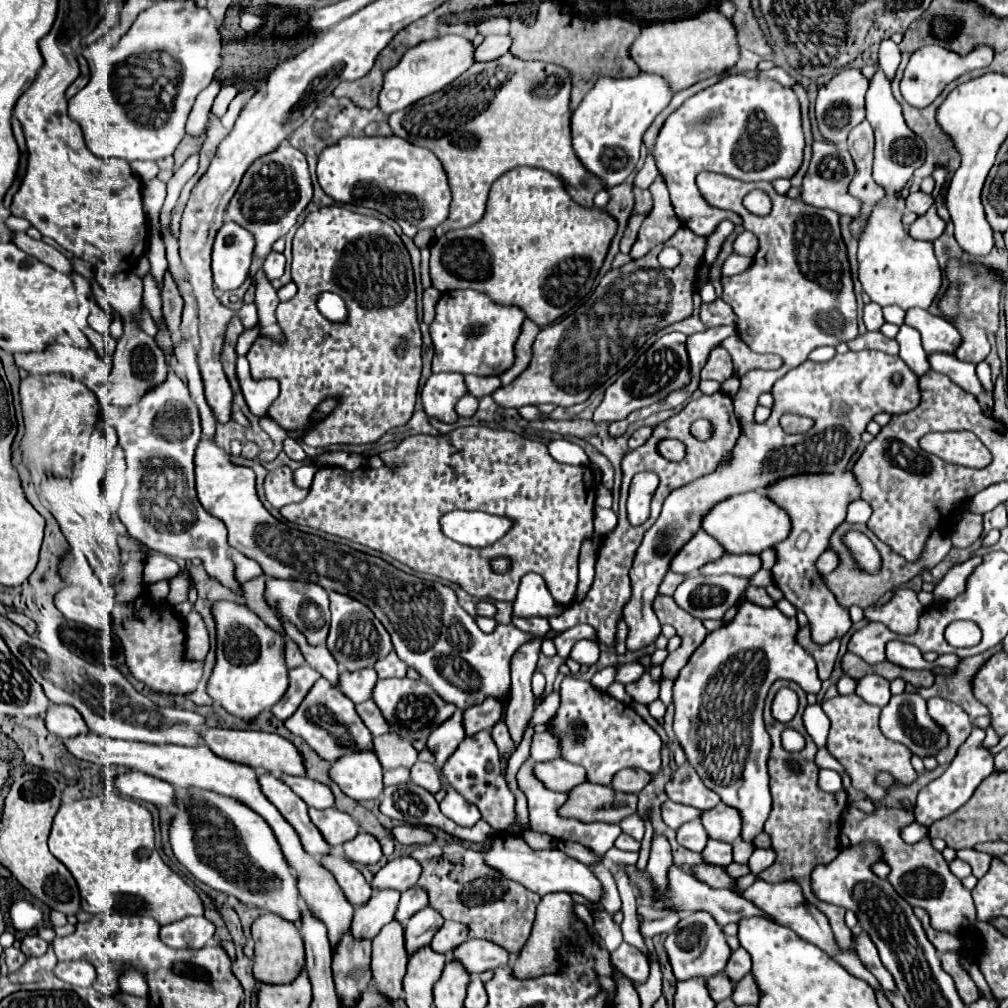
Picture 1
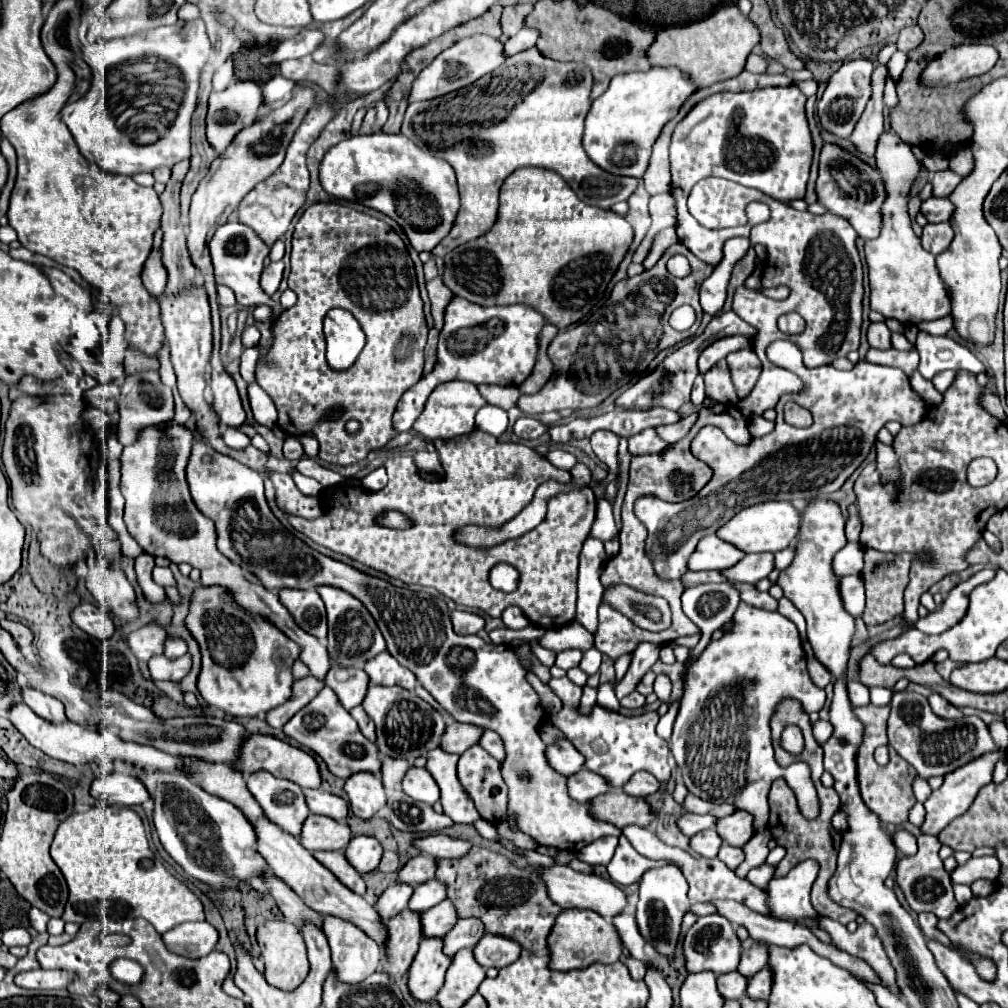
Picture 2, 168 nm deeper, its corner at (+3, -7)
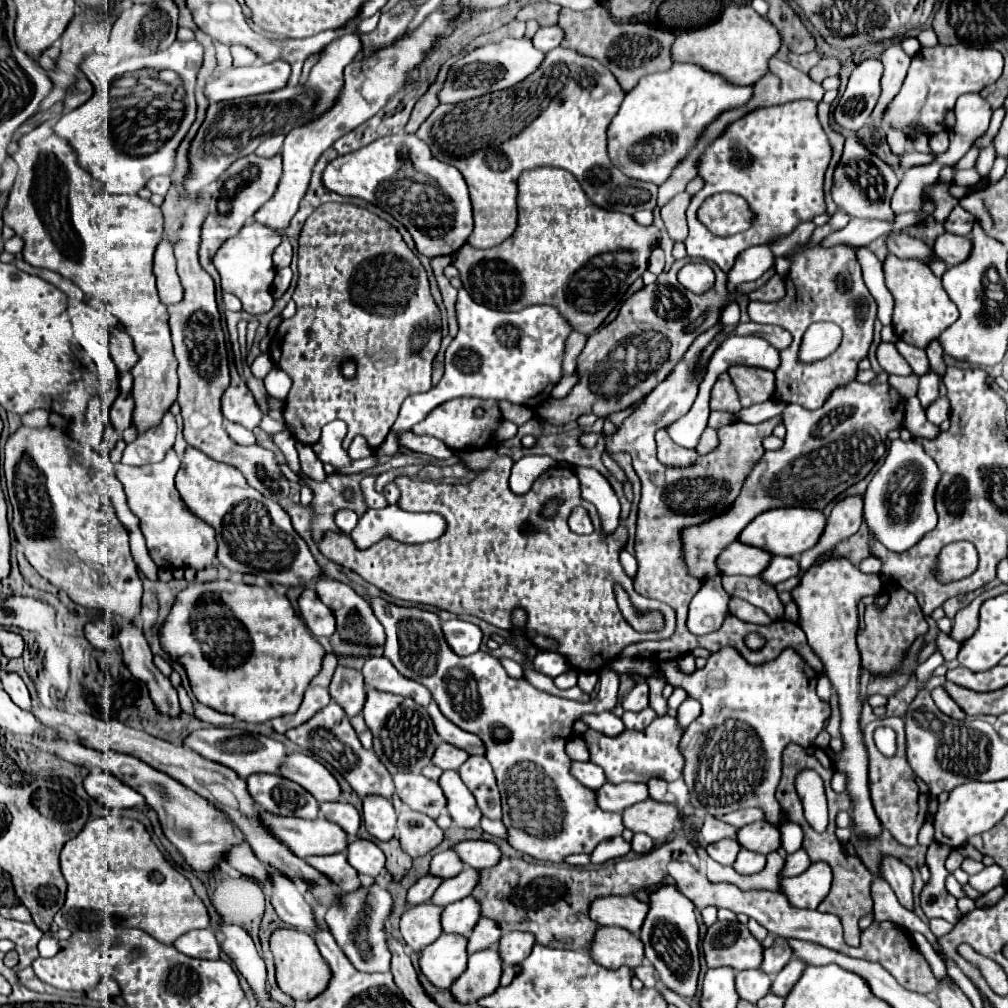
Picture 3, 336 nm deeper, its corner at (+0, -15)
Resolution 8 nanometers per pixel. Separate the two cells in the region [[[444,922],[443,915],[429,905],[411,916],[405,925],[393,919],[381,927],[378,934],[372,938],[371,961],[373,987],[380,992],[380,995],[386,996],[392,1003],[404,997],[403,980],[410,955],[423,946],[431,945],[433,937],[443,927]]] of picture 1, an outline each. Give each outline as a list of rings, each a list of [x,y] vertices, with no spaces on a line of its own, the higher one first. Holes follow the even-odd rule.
[[[431,905],[417,912],[404,925],[404,940],[409,955],[423,946],[431,945],[435,934],[443,927],[445,919]]]
[[[393,919],[372,938],[371,961],[373,987],[392,1003],[404,997],[403,980],[409,958],[404,925]]]

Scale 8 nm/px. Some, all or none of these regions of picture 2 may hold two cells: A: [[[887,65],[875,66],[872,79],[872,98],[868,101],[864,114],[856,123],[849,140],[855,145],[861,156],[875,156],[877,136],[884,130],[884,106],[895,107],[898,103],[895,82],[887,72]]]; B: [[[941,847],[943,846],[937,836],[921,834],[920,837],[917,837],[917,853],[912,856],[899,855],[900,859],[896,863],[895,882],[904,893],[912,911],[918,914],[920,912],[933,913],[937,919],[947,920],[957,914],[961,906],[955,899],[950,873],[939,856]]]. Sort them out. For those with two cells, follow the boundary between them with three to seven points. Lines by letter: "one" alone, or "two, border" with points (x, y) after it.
A: two, border (887, 72), (882, 90), (882, 101), (885, 104)
B: one

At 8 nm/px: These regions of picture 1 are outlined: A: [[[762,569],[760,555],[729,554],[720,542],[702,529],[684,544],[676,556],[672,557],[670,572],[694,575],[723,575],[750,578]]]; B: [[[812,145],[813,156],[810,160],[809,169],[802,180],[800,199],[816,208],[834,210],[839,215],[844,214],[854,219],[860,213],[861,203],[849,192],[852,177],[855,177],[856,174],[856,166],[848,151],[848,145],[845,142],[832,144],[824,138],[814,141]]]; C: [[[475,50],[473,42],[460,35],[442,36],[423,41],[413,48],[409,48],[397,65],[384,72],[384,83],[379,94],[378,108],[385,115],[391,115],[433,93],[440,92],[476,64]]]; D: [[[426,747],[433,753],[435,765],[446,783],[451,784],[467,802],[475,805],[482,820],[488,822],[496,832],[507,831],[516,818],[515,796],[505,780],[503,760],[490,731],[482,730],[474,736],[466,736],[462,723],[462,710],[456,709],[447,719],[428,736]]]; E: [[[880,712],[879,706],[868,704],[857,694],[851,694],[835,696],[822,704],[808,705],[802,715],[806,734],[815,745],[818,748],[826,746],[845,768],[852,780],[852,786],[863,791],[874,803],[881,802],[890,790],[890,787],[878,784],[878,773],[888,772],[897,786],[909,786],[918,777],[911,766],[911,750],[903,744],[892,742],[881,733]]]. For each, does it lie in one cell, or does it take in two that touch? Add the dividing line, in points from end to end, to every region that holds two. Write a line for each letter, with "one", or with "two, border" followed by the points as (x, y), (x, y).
A: two, border (726, 553), (713, 561), (709, 561), (698, 571), (699, 573)
B: one
C: one
D: two, border (466, 737), (444, 762), (441, 773)
E: two, border (821, 704), (821, 709), (829, 720), (826, 745)

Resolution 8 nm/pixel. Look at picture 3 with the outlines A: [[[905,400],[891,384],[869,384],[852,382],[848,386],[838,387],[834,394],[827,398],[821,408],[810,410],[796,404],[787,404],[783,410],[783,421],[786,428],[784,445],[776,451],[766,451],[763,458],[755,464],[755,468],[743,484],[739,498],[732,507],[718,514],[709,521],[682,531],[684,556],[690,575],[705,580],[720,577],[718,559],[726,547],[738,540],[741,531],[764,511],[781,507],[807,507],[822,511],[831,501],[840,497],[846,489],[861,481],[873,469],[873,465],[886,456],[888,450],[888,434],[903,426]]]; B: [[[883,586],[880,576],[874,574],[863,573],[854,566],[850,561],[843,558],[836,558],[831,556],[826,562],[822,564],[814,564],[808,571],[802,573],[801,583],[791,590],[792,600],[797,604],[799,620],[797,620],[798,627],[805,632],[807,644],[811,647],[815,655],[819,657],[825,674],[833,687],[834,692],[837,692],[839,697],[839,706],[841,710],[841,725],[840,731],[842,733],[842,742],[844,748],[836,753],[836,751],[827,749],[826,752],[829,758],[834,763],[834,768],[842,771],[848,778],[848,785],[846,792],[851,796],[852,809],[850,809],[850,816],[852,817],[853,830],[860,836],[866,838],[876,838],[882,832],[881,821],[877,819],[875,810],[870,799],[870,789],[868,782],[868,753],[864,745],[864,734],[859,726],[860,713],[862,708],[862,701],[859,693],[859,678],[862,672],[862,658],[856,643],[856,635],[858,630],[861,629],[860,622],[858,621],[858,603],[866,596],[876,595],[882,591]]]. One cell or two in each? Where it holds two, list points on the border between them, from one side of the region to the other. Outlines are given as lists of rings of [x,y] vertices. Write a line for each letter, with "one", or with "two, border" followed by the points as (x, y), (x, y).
A: one
B: one

